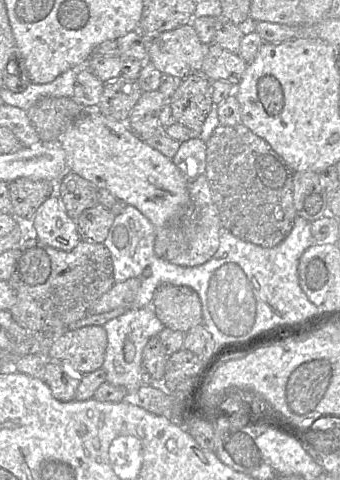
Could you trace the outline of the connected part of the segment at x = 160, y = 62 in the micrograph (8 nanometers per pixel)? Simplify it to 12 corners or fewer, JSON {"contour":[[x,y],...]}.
{"contour":[[192,24],[145,35],[162,74],[200,73],[208,45]]}

